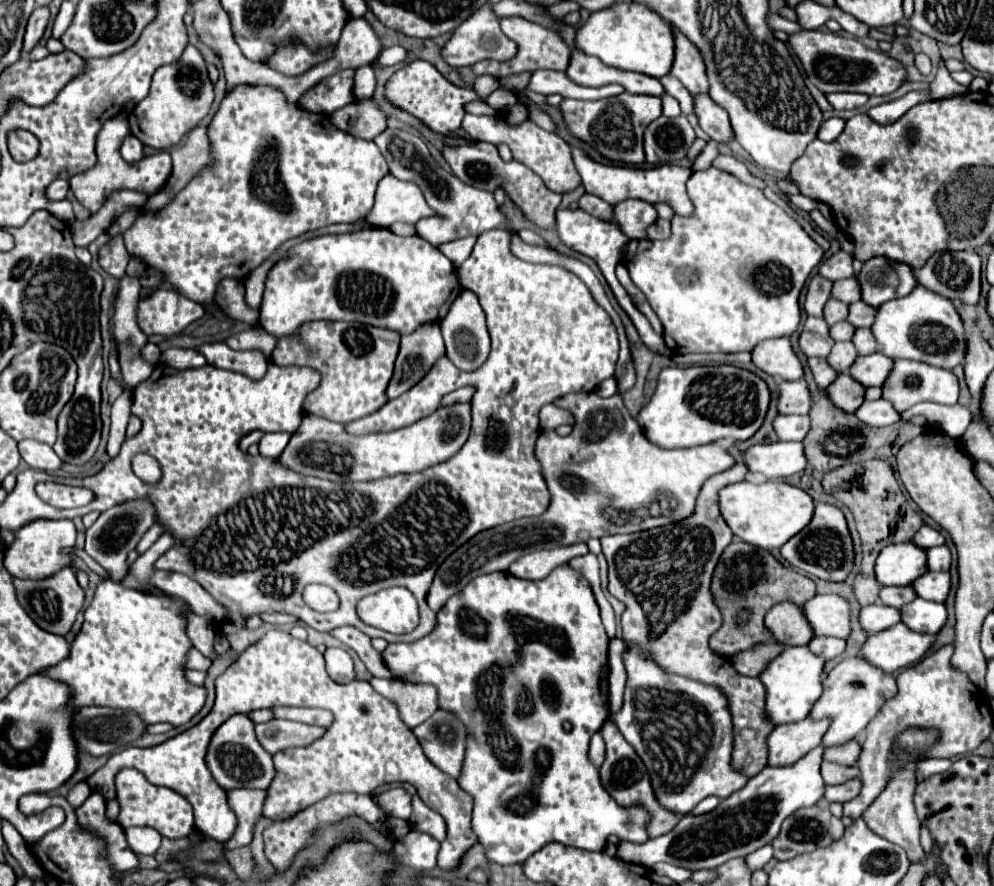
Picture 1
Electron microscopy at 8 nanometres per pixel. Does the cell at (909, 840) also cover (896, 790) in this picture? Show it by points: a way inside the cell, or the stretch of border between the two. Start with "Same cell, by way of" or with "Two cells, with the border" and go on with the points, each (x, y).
Same cell, by way of (905, 814)

